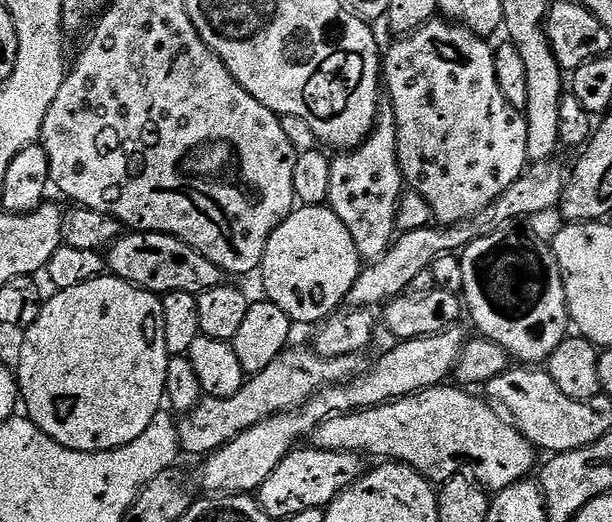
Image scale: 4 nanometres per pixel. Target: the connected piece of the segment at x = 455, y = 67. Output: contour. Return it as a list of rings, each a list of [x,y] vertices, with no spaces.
[[[437,17],[432,22],[427,23],[424,27],[419,27],[417,31],[412,32],[395,40],[397,43],[392,48],[385,50],[382,55],[382,83],[386,88],[386,99],[392,102],[390,113],[396,119],[396,136],[398,137],[398,159],[400,161],[400,172],[404,174],[405,184],[411,190],[416,191],[422,197],[426,197],[426,205],[430,205],[432,218],[440,225],[453,225],[455,223],[465,223],[468,219],[481,215],[489,205],[496,201],[496,198],[514,181],[518,181],[521,175],[525,174],[529,166],[528,157],[528,121],[521,112],[516,111],[502,97],[502,89],[498,89],[498,77],[494,61],[496,52],[493,44],[487,38],[475,35],[469,27],[453,25],[443,18]]]

